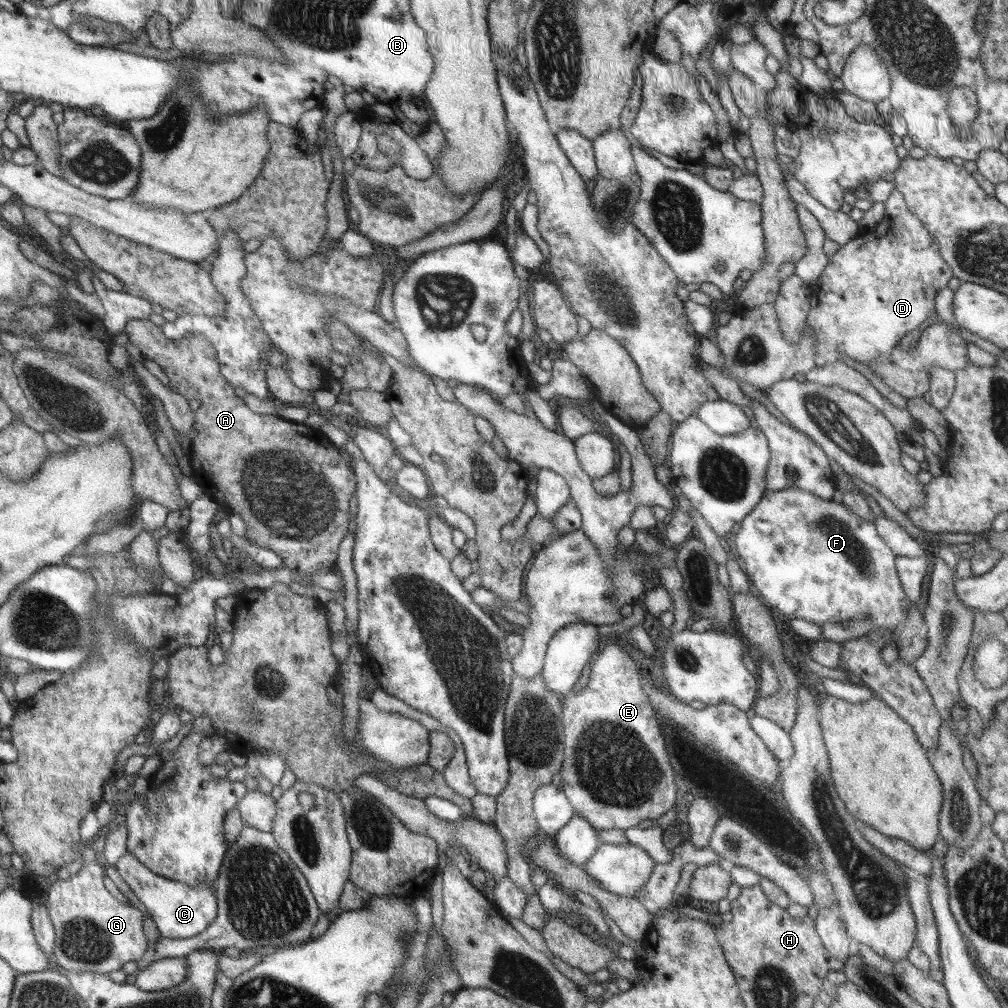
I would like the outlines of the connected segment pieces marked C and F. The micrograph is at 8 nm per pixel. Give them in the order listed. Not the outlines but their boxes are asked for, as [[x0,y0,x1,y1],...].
[[115,853,218,939],[731,487,913,633]]

